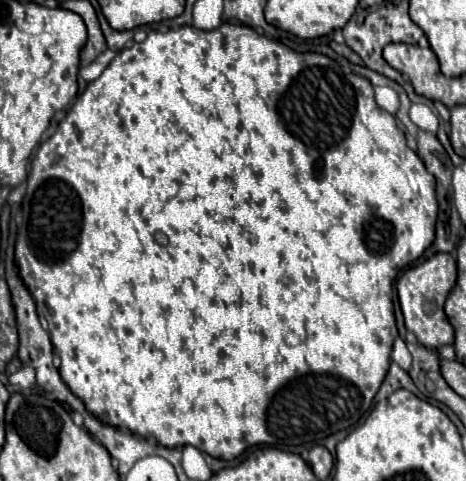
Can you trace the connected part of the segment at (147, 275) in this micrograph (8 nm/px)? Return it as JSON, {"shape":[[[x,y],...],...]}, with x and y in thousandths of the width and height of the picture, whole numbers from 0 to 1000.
{"shape":[[[476,50],[476,58],[464,58],[451,67],[429,62],[421,54],[388,54],[363,60],[358,67],[324,62],[305,87],[292,87],[283,100],[266,100],[253,108],[253,116],[232,133],[219,158],[189,175],[180,195],[163,208],[159,229],[142,241],[142,249],[129,254],[124,274],[99,299],[90,295],[82,316],[73,320],[69,341],[64,341],[64,362],[56,374],[56,407],[52,407],[52,428],[64,441],[60,441],[52,478],[34,499],[34,553],[43,565],[43,582],[52,582],[52,595],[60,599],[60,607],[69,607],[86,661],[103,669],[107,707],[129,740],[129,782],[146,798],[146,807],[180,836],[193,861],[202,861],[219,881],[240,881],[245,890],[279,894],[283,902],[305,906],[305,911],[330,911],[356,931],[408,923],[459,952],[502,956],[532,927],[549,927],[549,923],[575,923],[588,931],[674,923],[712,898],[734,898],[764,886],[785,865],[833,773],[841,715],[845,715],[845,703],[854,699],[841,630],[850,574],[867,553],[876,553],[880,545],[893,545],[931,499],[940,420],[931,416],[931,432],[918,428],[918,416],[923,416],[918,407],[931,407],[931,387],[936,387],[931,366],[914,353],[901,324],[876,308],[867,274],[854,266],[850,245],[837,233],[824,233],[807,216],[794,170],[755,150],[738,150],[734,137],[725,137],[704,116],[674,112],[674,108],[639,112],[622,104],[618,96],[588,87],[519,50]]]}

